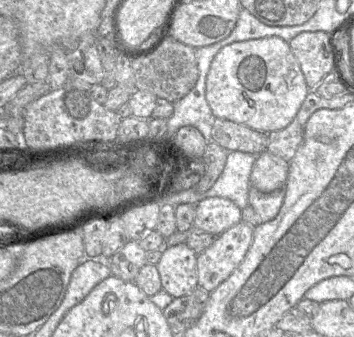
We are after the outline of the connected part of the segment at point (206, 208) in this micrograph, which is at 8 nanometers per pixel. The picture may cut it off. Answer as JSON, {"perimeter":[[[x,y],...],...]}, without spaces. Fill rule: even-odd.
{"perimeter":[[[209,197],[195,205],[193,228],[220,235],[241,221],[242,210],[231,200]]]}

